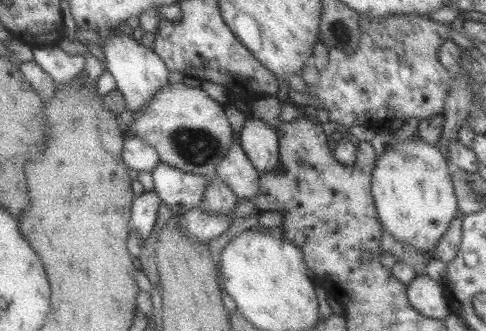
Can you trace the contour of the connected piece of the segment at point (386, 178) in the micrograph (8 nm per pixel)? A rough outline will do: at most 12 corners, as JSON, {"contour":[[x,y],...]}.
{"contour":[[416,136],[376,159],[382,230],[422,254],[459,212],[453,169]]}

